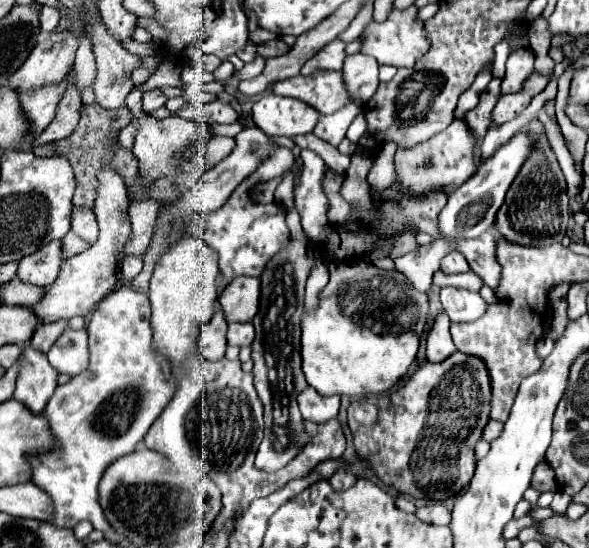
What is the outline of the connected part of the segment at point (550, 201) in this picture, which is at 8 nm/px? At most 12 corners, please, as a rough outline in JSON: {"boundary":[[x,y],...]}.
{"boundary":[[536,119],[536,145],[496,215],[496,237],[546,245],[566,235],[562,169]]}

